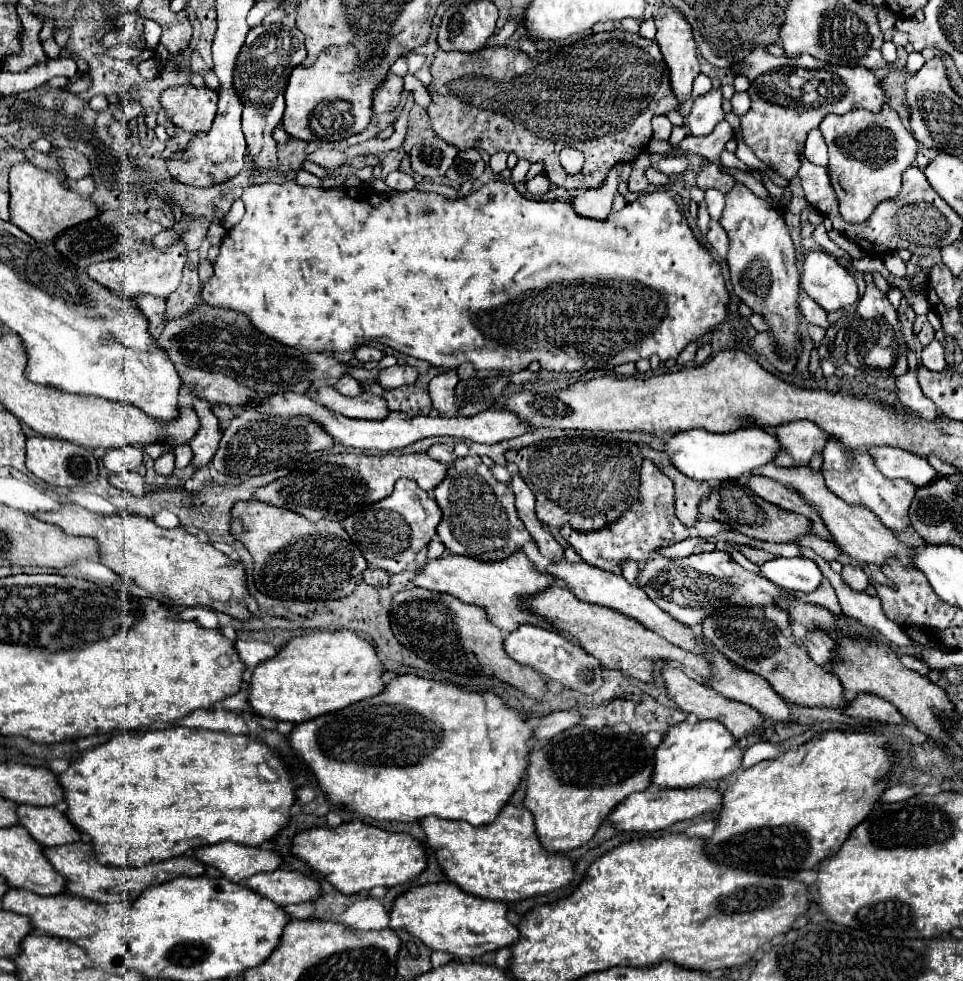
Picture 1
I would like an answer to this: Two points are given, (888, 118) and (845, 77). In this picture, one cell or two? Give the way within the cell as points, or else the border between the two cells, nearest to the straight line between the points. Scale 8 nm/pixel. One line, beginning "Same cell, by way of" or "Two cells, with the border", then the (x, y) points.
Two cells, with the border (819, 128), (820, 123), (828, 115), (845, 115), (856, 109), (879, 113), (888, 104)

